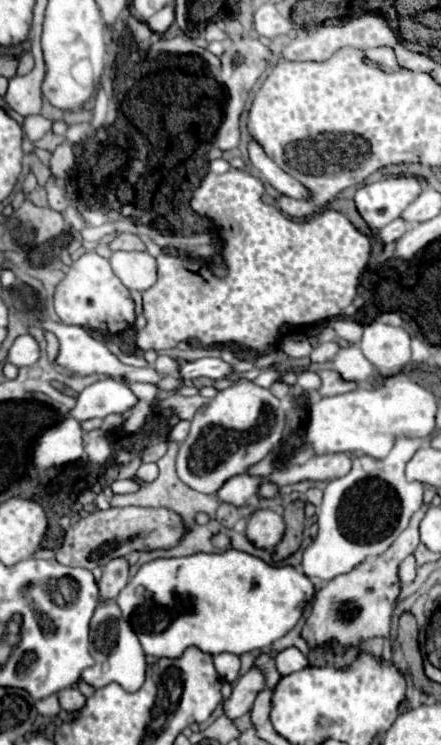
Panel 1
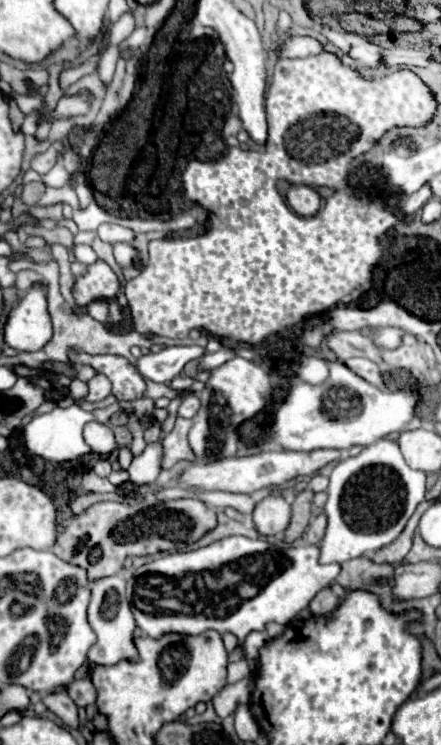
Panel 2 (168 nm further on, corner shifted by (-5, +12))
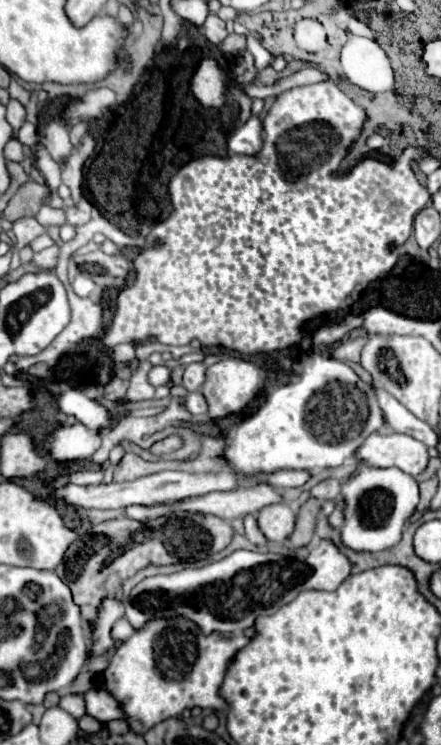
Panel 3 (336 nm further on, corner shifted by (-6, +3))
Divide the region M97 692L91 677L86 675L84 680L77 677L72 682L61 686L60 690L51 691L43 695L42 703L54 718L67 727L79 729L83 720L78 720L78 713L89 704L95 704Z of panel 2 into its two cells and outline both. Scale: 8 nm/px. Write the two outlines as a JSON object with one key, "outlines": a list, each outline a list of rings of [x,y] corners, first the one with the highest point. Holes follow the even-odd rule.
{"outlines":[[[[86,675],[84,680],[80,680],[80,677],[77,677],[72,682],[61,686],[60,690],[65,691],[72,698],[74,704],[79,706],[80,711],[83,711],[89,704],[96,703],[97,692],[89,675]]],[[[55,690],[43,695],[42,703],[46,706],[50,713],[54,714],[54,718],[67,727],[79,729],[83,720],[78,720],[78,713],[81,715],[79,706],[76,706],[72,698],[65,691]]]]}

